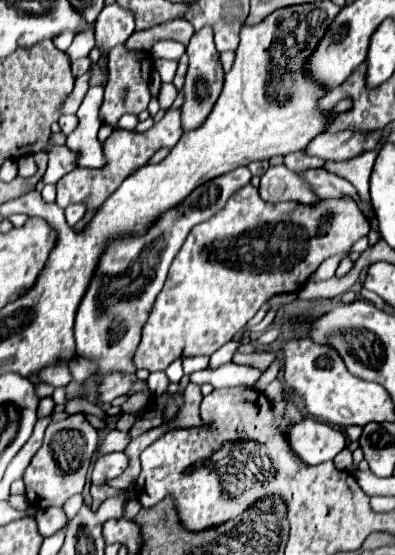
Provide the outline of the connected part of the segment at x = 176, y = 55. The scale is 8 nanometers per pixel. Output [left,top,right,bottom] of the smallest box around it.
[151,40,186,61]

